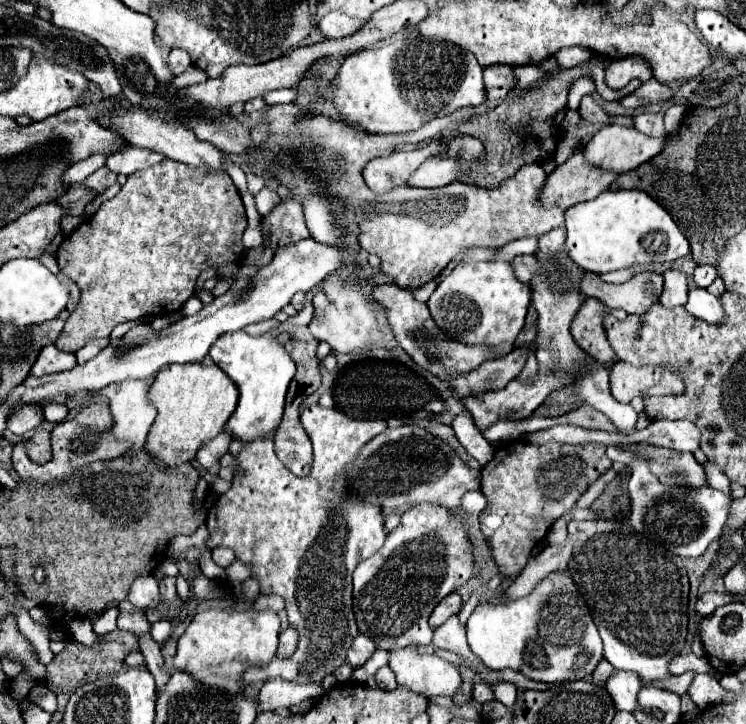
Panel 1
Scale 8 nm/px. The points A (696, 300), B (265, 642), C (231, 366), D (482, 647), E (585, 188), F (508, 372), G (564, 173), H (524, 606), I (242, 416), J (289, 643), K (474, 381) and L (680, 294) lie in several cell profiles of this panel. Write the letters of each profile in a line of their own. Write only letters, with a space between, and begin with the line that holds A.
A
B
C I
D H
E G
F K
J
L

